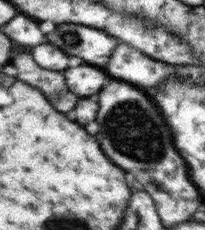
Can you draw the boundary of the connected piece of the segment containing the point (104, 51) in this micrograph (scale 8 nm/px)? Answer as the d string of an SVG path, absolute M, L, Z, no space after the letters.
M59 24L47 36L47 42L59 46L59 50L67 50L67 54L81 58L85 64L103 66L117 44L115 38L87 26L77 24Z

